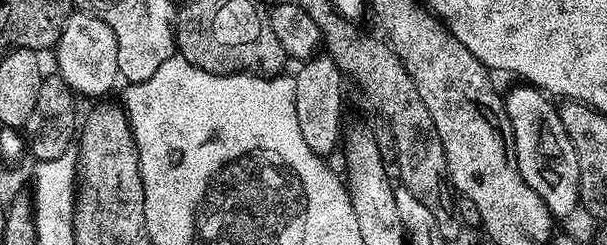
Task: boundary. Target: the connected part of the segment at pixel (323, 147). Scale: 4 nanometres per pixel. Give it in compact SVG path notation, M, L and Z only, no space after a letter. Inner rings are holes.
M315 55L304 61L299 66L300 70L294 73L296 78L296 110L298 111L298 131L302 131L302 139L306 139L310 151L314 151L319 157L327 158L328 153L337 152L342 141L342 129L340 133L340 112L344 109L344 84L345 78L340 69L334 63L334 59L327 55Z

